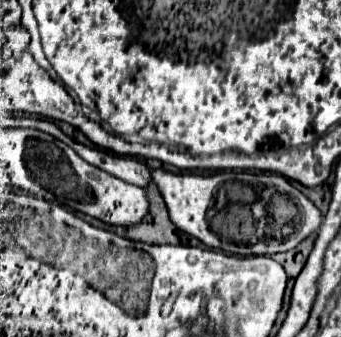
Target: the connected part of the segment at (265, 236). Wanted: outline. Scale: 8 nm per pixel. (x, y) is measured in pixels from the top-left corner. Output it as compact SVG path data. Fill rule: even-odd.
M165 168L151 170L151 180L157 184L167 208L171 222L205 242L209 248L223 250L235 256L269 256L275 252L287 252L295 248L303 238L321 226L321 212L313 202L303 196L285 176L281 174L253 174L253 172L215 172L215 174L173 174ZM295 196L303 196L303 208L295 204Z

